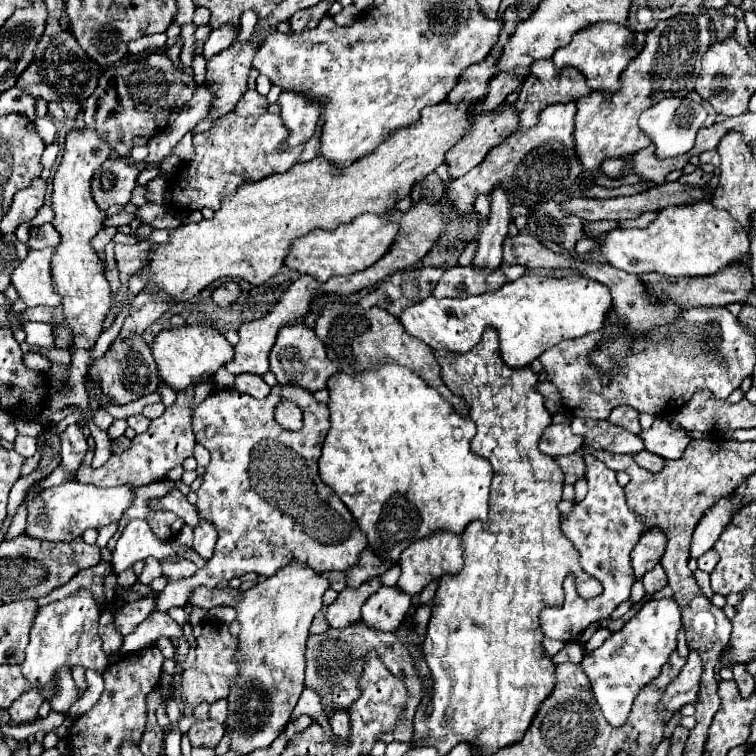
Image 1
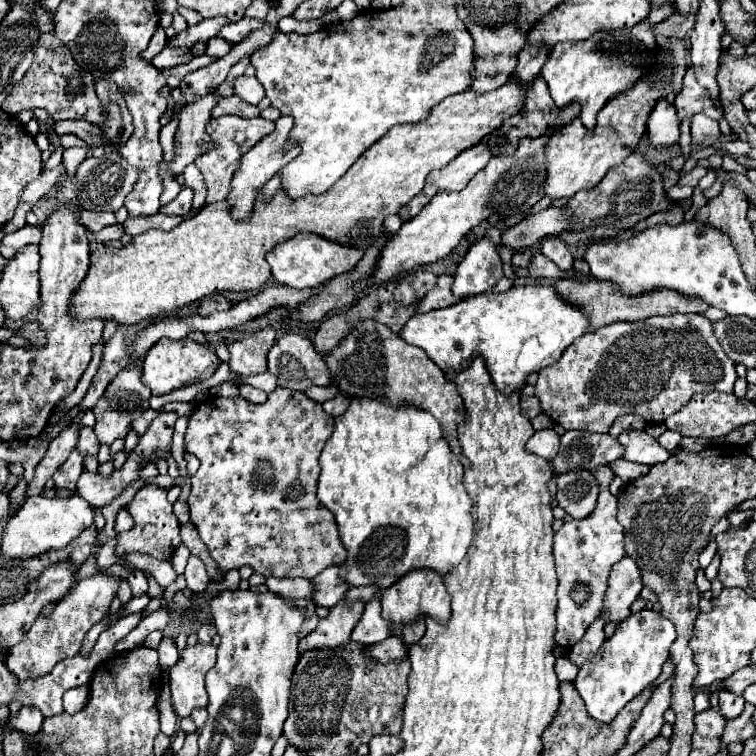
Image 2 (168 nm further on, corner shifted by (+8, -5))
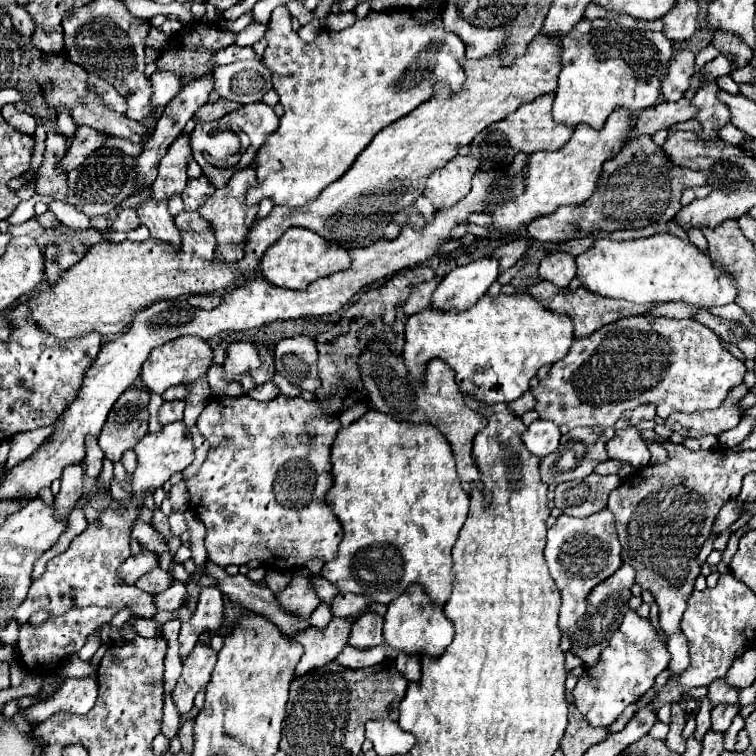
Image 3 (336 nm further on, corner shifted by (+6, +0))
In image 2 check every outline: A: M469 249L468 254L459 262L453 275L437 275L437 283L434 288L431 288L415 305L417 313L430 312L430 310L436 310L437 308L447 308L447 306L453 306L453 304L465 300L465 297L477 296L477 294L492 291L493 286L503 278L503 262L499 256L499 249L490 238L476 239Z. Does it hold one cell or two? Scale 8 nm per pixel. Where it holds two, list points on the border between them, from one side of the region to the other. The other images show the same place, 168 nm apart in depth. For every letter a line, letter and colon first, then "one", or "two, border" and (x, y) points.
A: two, border (453, 274), (454, 279), (451, 284), (451, 290), (456, 295), (464, 297)

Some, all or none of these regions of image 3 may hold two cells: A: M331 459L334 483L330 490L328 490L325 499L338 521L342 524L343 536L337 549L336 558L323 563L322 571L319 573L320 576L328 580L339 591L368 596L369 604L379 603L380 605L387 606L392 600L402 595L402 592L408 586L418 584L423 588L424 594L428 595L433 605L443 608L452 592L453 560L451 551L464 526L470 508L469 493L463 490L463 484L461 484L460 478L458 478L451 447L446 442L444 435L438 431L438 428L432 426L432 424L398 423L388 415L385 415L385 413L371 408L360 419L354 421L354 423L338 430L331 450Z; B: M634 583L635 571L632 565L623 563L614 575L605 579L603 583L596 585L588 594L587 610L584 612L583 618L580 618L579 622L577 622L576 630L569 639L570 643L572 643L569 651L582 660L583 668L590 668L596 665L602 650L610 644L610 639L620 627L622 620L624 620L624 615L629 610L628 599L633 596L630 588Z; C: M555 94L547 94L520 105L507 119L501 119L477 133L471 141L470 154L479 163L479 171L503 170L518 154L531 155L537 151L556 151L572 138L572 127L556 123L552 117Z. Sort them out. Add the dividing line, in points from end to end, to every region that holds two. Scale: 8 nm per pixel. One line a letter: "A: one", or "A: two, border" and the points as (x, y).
A: one
B: one
C: one

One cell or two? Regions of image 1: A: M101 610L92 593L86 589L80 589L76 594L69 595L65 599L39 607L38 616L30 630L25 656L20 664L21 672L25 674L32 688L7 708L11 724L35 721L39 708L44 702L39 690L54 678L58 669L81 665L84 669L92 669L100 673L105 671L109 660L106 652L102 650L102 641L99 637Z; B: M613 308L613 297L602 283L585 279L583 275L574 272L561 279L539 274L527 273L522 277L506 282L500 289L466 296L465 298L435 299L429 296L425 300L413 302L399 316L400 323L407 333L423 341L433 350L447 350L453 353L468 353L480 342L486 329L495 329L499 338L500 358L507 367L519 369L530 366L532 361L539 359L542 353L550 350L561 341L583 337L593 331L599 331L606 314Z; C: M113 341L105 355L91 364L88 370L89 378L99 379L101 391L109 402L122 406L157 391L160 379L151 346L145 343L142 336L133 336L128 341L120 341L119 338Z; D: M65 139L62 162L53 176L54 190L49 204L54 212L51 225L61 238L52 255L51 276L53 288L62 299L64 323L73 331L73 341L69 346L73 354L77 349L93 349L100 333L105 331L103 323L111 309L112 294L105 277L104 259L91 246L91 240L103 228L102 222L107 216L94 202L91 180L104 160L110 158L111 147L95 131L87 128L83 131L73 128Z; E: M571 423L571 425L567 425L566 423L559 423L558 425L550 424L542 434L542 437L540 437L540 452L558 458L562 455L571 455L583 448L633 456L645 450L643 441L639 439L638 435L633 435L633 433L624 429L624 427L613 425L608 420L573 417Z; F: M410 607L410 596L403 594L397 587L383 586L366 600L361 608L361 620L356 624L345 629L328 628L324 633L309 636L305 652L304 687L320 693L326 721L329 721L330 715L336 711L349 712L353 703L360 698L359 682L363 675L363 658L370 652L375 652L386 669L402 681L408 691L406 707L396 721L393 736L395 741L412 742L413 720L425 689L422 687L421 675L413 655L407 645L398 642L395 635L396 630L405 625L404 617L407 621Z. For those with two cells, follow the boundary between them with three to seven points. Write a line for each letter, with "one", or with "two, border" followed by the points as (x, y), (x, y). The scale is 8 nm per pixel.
A: one
B: one
C: one
D: one
E: two, border (571, 425), (570, 429), (582, 440), (583, 447)
F: two, border (361, 619), (375, 630), (394, 632)

